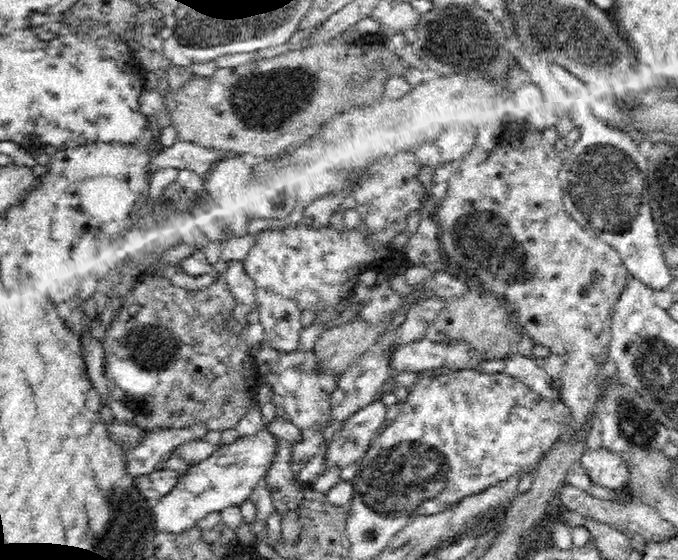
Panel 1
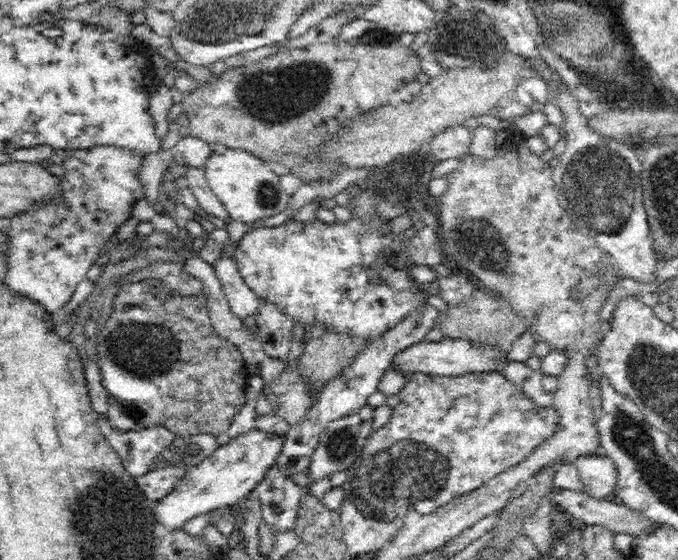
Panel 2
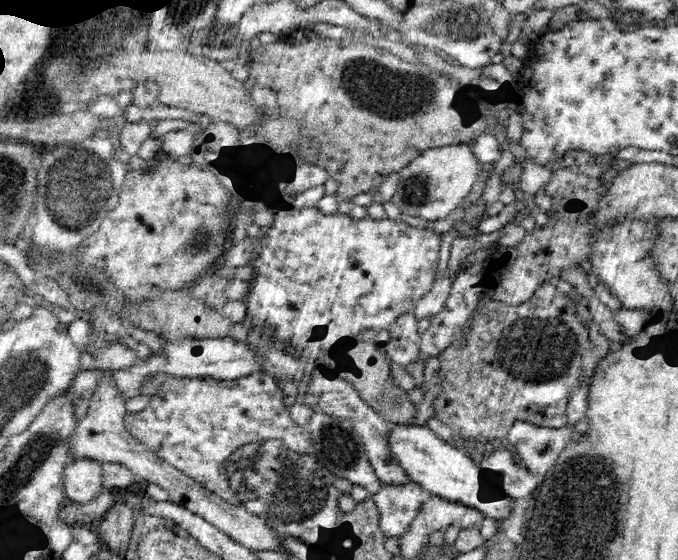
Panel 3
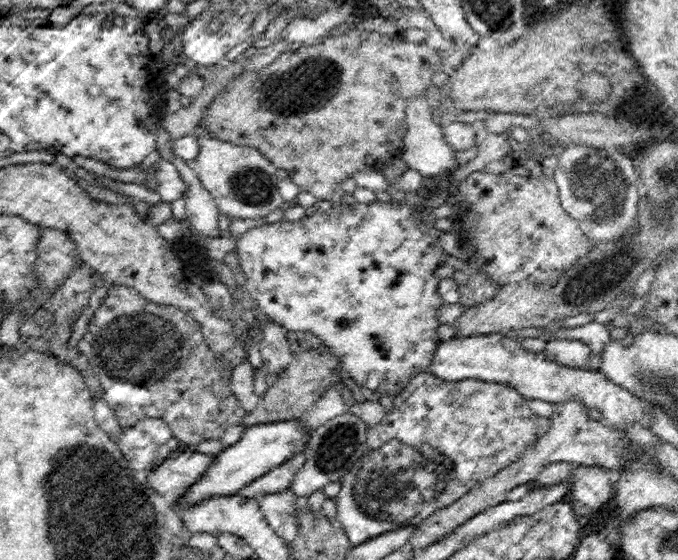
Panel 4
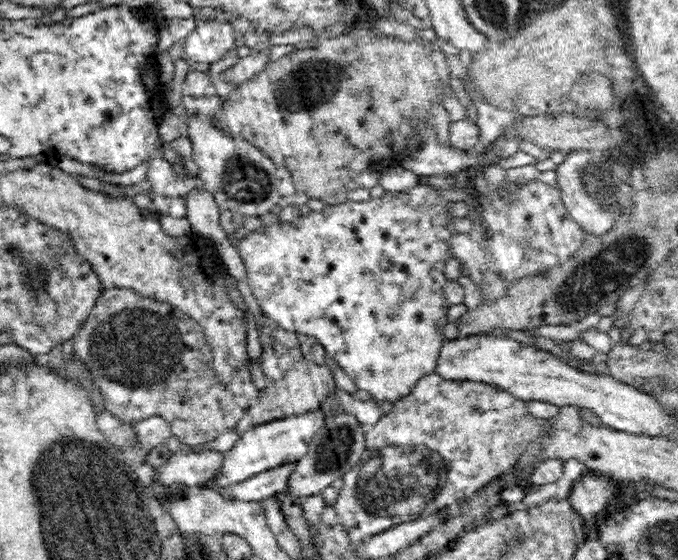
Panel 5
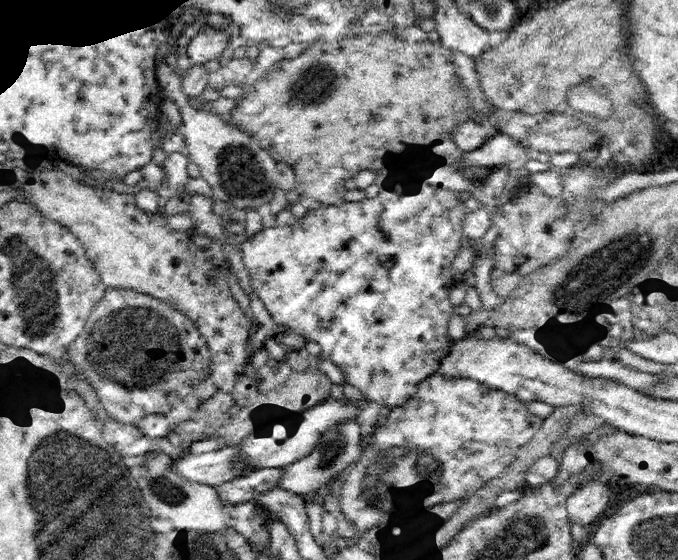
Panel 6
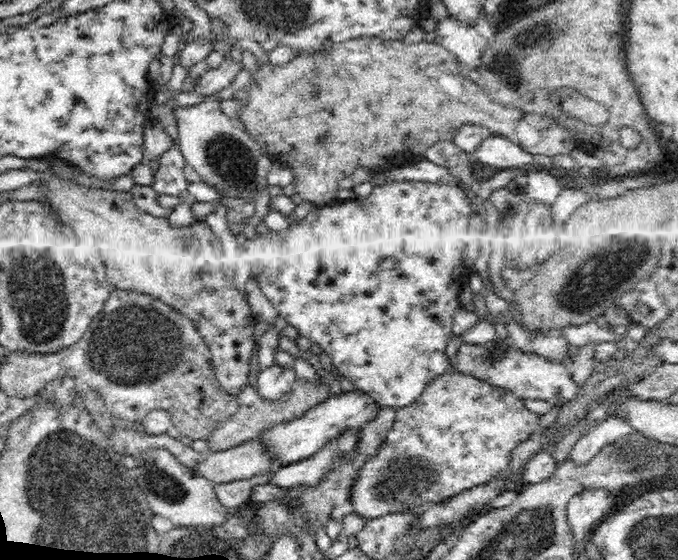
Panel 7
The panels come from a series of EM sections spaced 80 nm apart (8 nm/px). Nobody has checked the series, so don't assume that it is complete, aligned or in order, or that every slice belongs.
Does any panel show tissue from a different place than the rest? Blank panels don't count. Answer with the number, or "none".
none

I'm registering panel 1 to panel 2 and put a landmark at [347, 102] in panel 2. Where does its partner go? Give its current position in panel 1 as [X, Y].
[342, 104]

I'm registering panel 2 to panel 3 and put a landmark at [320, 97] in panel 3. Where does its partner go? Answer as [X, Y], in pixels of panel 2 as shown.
[357, 97]

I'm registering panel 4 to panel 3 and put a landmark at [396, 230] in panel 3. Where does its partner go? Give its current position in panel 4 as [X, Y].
[281, 230]

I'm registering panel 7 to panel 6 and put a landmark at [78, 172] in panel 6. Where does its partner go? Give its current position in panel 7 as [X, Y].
[74, 172]

